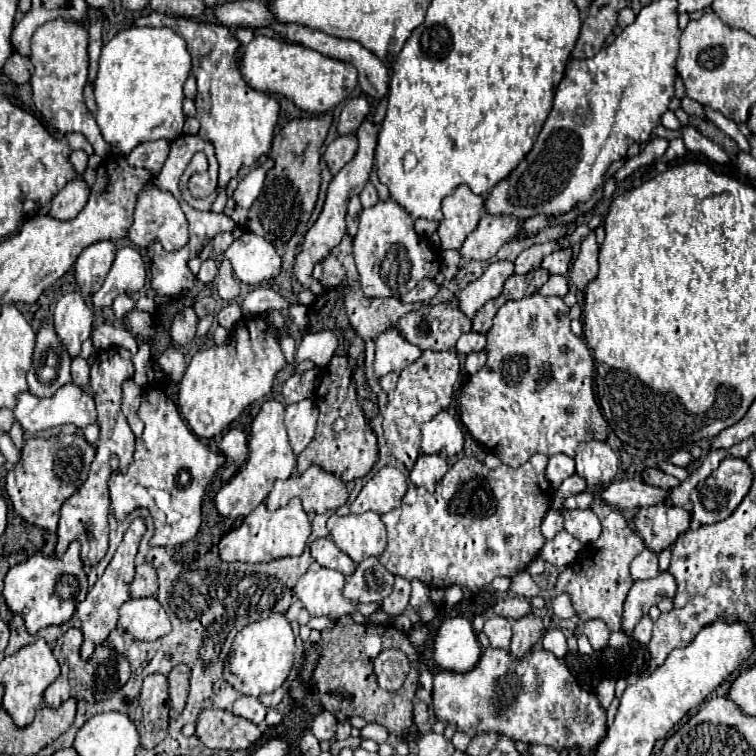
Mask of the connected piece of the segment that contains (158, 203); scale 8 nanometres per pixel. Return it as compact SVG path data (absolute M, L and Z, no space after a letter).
M146 185L140 195L142 197L138 197L138 203L134 209L132 229L128 231L130 241L140 247L146 247L154 239L158 239L166 251L182 249L188 243L188 221L184 217L184 211L180 209L180 203L168 191L160 191L150 185Z

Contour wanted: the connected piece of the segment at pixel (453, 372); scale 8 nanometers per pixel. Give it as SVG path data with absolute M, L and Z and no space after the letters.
M424 351L410 367L406 367L398 377L398 387L388 397L388 407L384 411L384 439L390 447L390 453L406 465L410 471L420 453L420 427L422 423L436 417L444 411L452 399L454 383L460 373L460 361L456 351Z

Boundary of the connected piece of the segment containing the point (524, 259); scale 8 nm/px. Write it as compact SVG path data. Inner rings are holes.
M550 241L550 243L542 243L542 245L532 245L528 249L524 249L516 261L514 261L514 273L518 275L526 275L530 271L536 271L542 263L542 259L550 253L554 253L558 247L556 247L556 241Z

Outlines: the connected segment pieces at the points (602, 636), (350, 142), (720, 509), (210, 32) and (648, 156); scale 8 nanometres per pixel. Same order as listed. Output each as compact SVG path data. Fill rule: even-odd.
M586 621L584 623L584 635L588 637L590 645L598 651L598 649L604 649L608 645L608 639L610 639L610 629L606 627L604 621Z
M340 135L340 137L336 137L328 145L328 149L324 153L324 161L326 161L330 173L336 175L354 157L356 149L358 149L356 135Z
M726 457L720 461L718 469L712 471L710 477L704 479L704 483L698 483L698 487L692 491L692 505L694 505L694 519L700 521L702 525L710 525L716 521L722 521L726 517L732 515L732 511L740 505L740 501L746 497L746 493L750 491L752 485L752 469L748 467L746 459L738 459L738 457Z
M150 13L146 17L138 17L134 19L134 25L170 27L188 43L188 51L192 55L192 75L196 77L198 83L198 93L194 99L196 119L200 121L198 137L210 141L216 149L216 159L220 163L218 187L226 187L228 181L236 177L242 167L250 167L262 155L270 153L270 143L280 107L272 95L250 89L242 79L234 55L240 43L234 39L228 27L214 23L198 23L194 19L170 17L162 13Z
M652 137L652 139L646 143L646 147L644 147L636 157L628 159L628 163L616 171L614 177L620 181L620 179L626 179L628 175L632 175L636 169L640 169L640 167L644 167L644 165L652 165L658 157L662 157L662 155L666 153L666 149L668 149L668 141L666 141L666 139L662 139L662 137Z

